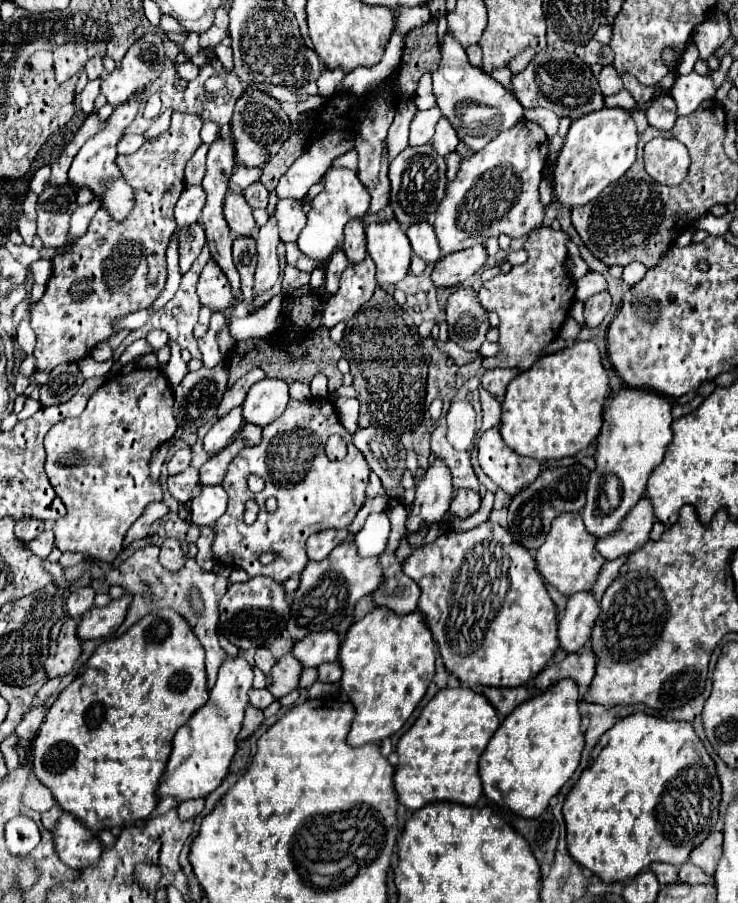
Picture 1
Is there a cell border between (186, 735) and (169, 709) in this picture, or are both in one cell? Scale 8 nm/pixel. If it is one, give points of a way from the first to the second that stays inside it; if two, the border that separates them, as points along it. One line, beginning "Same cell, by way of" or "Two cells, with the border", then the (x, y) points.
Two cells, with the border (160, 799), (158, 789), (169, 763), (176, 731), (181, 726), (184, 726), (185, 722), (208, 702), (209, 691)

